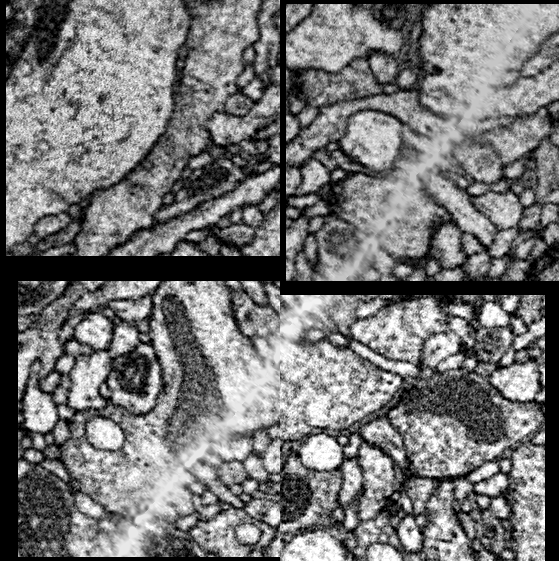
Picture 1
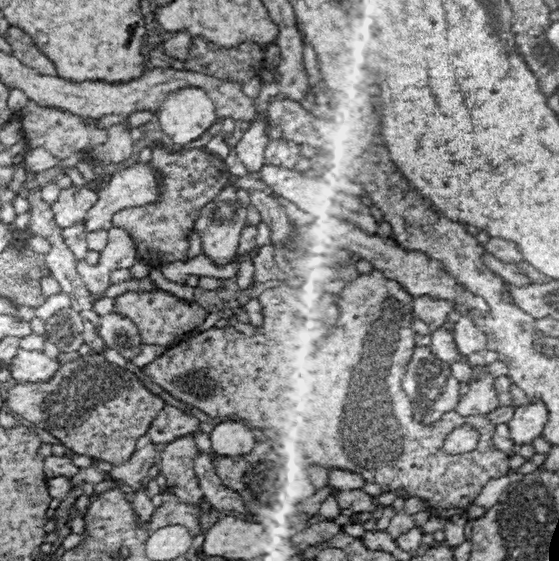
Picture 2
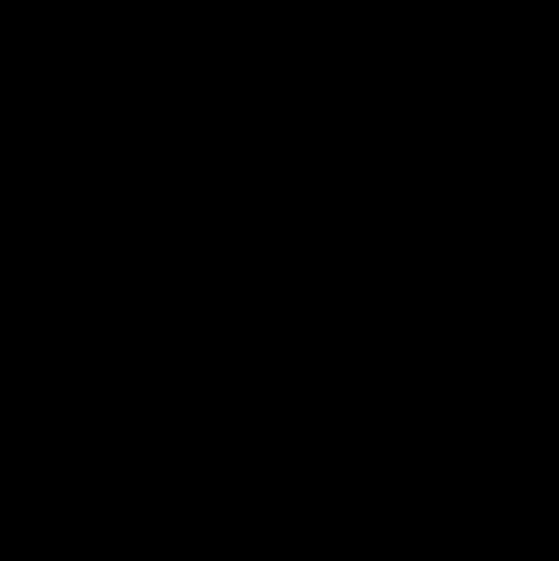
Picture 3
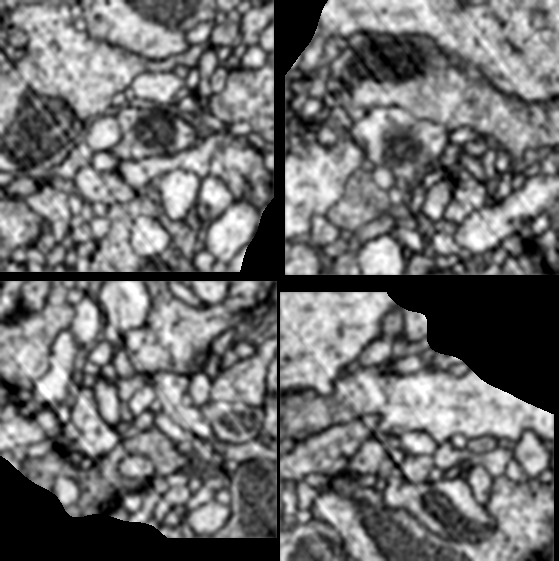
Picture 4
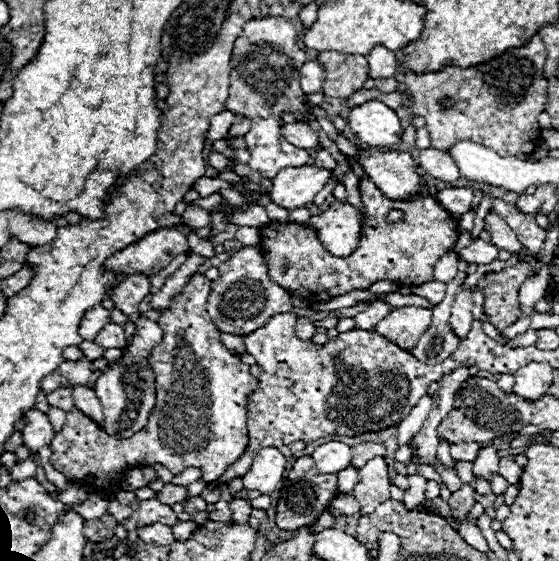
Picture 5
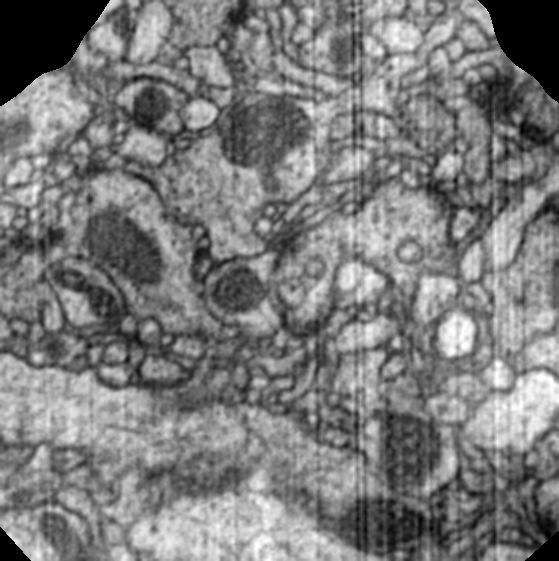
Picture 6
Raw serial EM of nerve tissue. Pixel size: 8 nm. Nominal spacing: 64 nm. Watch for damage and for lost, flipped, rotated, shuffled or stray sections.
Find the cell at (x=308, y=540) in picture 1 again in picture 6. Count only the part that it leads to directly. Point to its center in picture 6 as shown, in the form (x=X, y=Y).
(x=154, y=21)

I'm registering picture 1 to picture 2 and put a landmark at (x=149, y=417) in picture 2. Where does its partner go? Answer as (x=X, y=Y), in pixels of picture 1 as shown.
(x=404, y=432)

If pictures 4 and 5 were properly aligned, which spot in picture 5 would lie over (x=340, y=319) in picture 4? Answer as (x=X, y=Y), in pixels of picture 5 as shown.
(x=35, y=188)

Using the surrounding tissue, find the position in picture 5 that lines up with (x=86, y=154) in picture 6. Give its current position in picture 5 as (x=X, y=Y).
(x=221, y=503)

